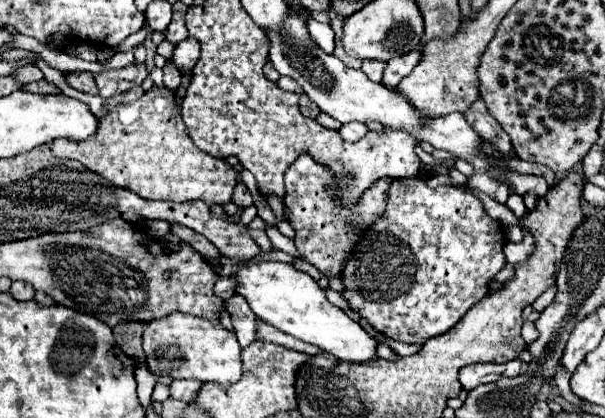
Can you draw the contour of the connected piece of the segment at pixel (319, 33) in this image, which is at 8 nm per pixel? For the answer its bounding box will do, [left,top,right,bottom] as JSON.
[308,19,334,53]

